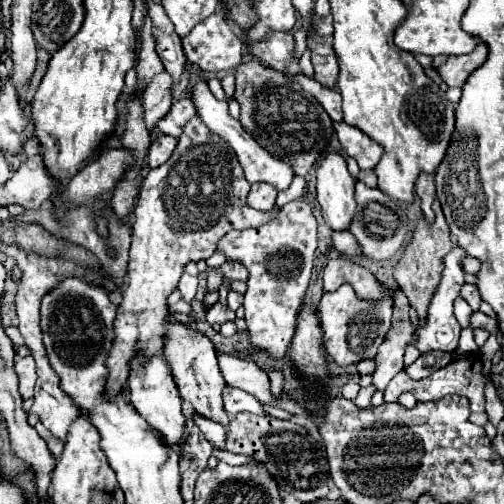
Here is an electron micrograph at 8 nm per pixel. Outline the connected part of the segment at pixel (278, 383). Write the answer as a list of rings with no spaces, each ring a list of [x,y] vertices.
[[[268,369],[268,377],[270,377],[270,381],[272,381],[272,393],[274,395],[280,395],[280,391],[282,391],[282,387],[284,387],[284,373],[280,371],[280,369]]]

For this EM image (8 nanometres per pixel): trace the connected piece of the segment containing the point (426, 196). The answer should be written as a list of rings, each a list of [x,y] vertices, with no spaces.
[[[420,175],[418,183],[416,183],[416,195],[422,201],[422,211],[424,211],[424,219],[428,223],[434,223],[434,211],[432,211],[432,203],[436,199],[434,193],[434,177],[430,175]]]

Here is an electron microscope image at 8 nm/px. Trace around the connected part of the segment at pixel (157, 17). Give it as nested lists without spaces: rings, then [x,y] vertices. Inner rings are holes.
[[[150,1],[150,17],[152,17],[152,23],[154,23],[156,51],[162,59],[162,63],[164,63],[166,73],[172,77],[174,83],[178,83],[178,79],[184,71],[184,63],[186,63],[186,55],[184,55],[184,49],[182,49],[182,39],[174,31],[174,25],[168,19],[162,5]]]

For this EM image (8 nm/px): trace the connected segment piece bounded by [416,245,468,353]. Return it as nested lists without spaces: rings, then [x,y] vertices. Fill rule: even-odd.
[[[454,247],[446,257],[444,257],[444,271],[442,271],[442,281],[432,297],[432,303],[428,307],[428,317],[426,317],[426,323],[422,325],[420,323],[420,337],[418,337],[418,349],[422,353],[428,353],[428,351],[434,351],[434,349],[440,349],[440,351],[456,351],[458,347],[458,339],[460,339],[460,323],[456,321],[454,313],[452,313],[452,305],[454,305],[454,299],[460,297],[460,289],[464,285],[464,267],[462,267],[462,259],[466,259],[468,253],[462,249],[462,247]]]

